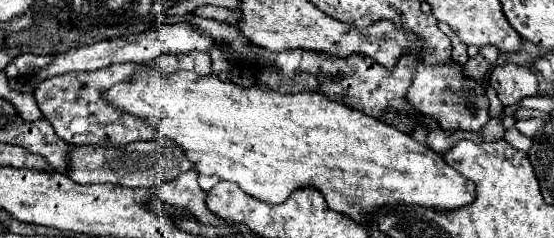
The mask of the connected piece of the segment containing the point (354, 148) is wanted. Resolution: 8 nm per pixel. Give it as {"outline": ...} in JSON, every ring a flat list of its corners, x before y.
{"outline":[[139,65,135,69,135,73,131,75,131,79,127,81,121,81,117,85,113,85,107,93,105,93,105,101,111,103,115,109,127,113,127,115,135,115,139,119,143,119,147,125,155,127,157,131,157,137,159,139,171,139,173,143,177,143,187,159,193,163,193,169,199,173,199,175,215,175,223,181,233,181,237,183,247,195,251,195,253,199,257,201,263,201,263,203,283,203,287,201,287,197,299,189,299,187,315,187,323,193,327,205,339,213,345,213,349,219,355,219,355,221,365,221,365,217,371,217,377,207,383,207,383,205,399,205,399,203,407,203,407,205,425,205,425,207,437,207,441,211,449,211,449,209,457,209,457,207,463,207,463,205,469,205,473,199,475,199,475,185,465,179,463,175,459,175,453,167,449,167,447,163,443,163,443,157,439,153,435,153,433,149,425,147,423,143,415,141,413,137,409,137,407,133,401,133,397,131,395,127,389,127,361,111,353,111,349,107,345,107,343,103,339,101,331,101,329,97,321,97,319,93,309,93,309,91,301,91,301,93,277,93,277,91,271,91,269,87,259,87,259,85,251,85,251,87,241,87,241,85,235,85,231,81,221,81,217,75,209,73,209,75,195,75,193,71,175,71,175,73,163,73,159,71,157,67,145,67,145,65]]}

